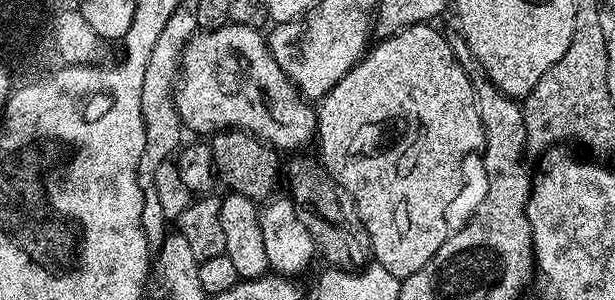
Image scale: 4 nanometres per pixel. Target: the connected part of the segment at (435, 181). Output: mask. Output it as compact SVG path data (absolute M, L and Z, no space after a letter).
M429 23L409 25L406 29L394 33L392 37L378 40L378 45L374 44L358 61L357 66L347 71L347 75L343 75L343 79L339 79L335 87L331 87L329 94L321 98L315 109L317 114L315 141L316 144L321 144L319 160L325 166L325 170L337 180L339 187L343 187L347 195L351 195L361 216L361 224L364 225L369 236L372 260L400 279L410 277L412 273L419 271L419 267L427 264L435 255L435 251L439 251L447 236L445 212L452 207L453 200L457 197L457 188L461 185L461 164L464 163L468 153L473 153L476 149L478 152L485 144L485 132L473 98L473 84L469 82L469 74L465 72L459 59L455 59L453 48L449 45L449 37L441 34L437 29L432 29L433 27Z

